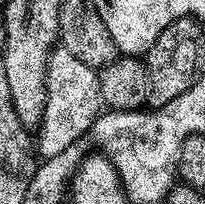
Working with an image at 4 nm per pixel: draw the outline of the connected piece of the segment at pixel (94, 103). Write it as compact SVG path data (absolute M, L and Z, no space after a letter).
M55 46L50 51L46 67L46 105L42 120L36 125L36 152L39 157L55 156L61 152L70 152L73 144L82 135L89 133L94 120L103 111L102 95L98 72L84 66L72 50Z

